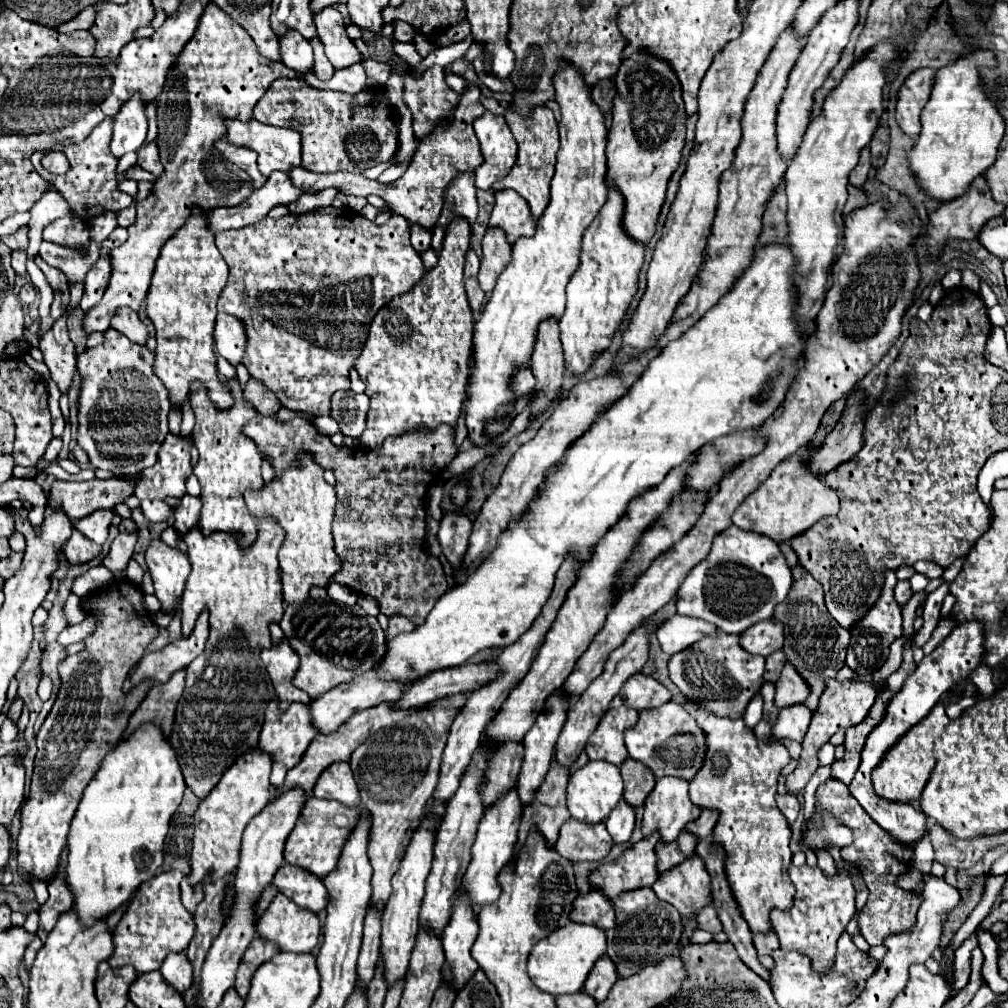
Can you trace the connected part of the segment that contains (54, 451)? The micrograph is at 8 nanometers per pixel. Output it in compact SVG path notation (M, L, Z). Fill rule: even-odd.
M52 438L45 454L43 455L43 458L39 460L39 462L36 465L36 474L31 479L33 479L38 473L44 471L46 468L51 466L51 463L58 457L62 445L63 443L60 438Z

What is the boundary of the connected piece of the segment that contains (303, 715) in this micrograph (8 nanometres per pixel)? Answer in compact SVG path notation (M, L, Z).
M271 700L267 704L265 710L265 722L263 722L263 730L261 730L261 738L259 738L259 750L269 754L273 760L273 772L271 772L271 786L277 790L283 786L285 774L287 770L291 770L293 766L299 764L301 756L305 754L307 746L311 744L311 740L315 738L315 728L309 722L309 706L299 706L299 704L291 704L285 712L279 710L279 704L275 700Z

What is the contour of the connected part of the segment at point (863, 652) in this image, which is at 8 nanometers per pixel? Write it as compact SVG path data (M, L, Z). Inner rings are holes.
M889 570L885 574L885 586L883 586L883 594L881 594L879 602L865 614L865 618L861 618L851 628L851 646L847 648L847 666L859 676L867 676L867 674L879 670L887 662L891 642L903 636L901 606L895 600L895 594L893 594L895 584L897 584L897 576L895 576L895 572Z

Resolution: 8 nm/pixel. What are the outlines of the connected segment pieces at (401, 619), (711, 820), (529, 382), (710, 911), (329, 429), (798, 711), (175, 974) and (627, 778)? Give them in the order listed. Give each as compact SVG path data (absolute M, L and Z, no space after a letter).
M395 614L395 616L391 616L389 618L389 630L387 630L387 636L391 638L393 634L399 634L399 632L409 632L409 630L413 630L413 622L409 622L405 616L401 616L401 614Z
M703 810L701 816L699 816L695 822L691 822L685 830L691 832L691 834L695 834L699 840L703 840L703 838L709 838L709 836L713 834L715 822L717 822L717 812L713 812L713 810Z
M527 368L527 370L519 370L519 374L515 376L515 382L511 386L511 392L515 394L515 398L519 400L521 396L533 392L533 386L535 386L535 378L533 378L533 372Z
M707 906L703 908L697 916L695 916L695 922L697 922L697 928L699 930L705 930L705 932L711 932L711 934L717 934L721 932L721 922L719 922L719 916L715 912L713 906Z
M331 416L315 417L313 424L321 434L329 437L340 431L337 421Z
M805 704L791 706L791 710L779 710L779 720L773 726L773 734L777 738L789 738L795 742L803 742L811 716L813 714Z
M185 952L169 954L161 966L161 974L179 994L185 994L193 984L193 966Z
M627 758L621 764L621 776L625 782L625 792L623 798L633 806L643 806L645 798L651 794L653 786L655 786L655 776L651 774L651 770L647 770L647 766L643 766L641 762Z

